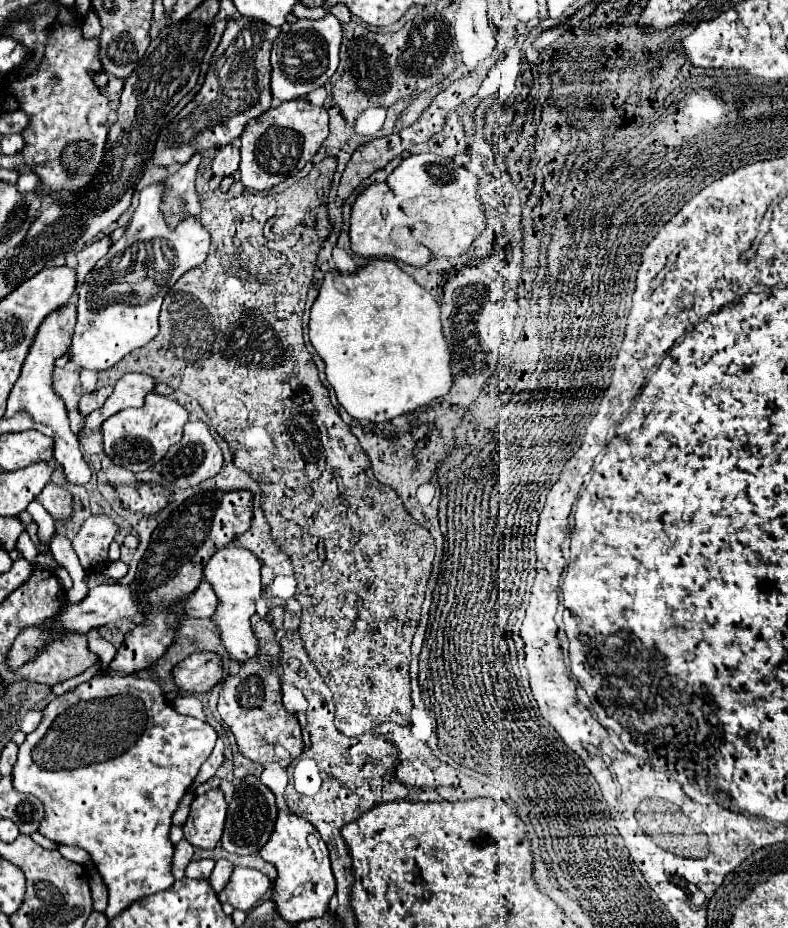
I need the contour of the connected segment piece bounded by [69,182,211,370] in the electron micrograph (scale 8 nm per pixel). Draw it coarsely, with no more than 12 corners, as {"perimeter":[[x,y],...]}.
{"perimeter":[[149,184],[77,288],[71,358],[105,370],[159,330],[169,288],[207,258]]}

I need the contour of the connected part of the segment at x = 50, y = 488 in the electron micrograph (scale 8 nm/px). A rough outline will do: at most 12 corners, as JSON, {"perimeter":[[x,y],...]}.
{"perimeter":[[49,482],[35,500],[55,518],[73,516],[73,496]]}

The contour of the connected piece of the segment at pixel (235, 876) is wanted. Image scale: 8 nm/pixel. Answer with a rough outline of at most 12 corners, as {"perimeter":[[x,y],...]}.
{"perimeter":[[235,868],[217,894],[221,904],[249,912],[271,888],[253,868]]}

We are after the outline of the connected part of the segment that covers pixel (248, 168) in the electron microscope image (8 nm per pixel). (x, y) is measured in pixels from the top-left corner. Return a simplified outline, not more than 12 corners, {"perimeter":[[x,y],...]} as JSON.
{"perimeter":[[297,98],[247,122],[241,182],[269,190],[327,138],[327,110]]}

